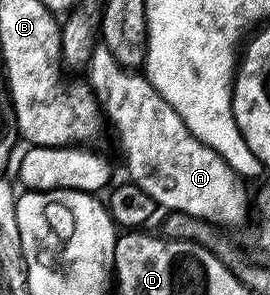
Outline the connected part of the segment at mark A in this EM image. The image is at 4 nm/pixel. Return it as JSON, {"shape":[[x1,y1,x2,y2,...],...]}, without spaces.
{"shape":[[95,44,88,66,88,84,98,98,105,120,114,128,118,136,118,145,122,148,122,157,126,160,126,169,130,172,129,180,139,185,163,210,172,213,186,213,205,221,211,226,242,225,246,216,252,213,252,193,246,190,247,182,238,176,232,167,216,151,212,151,200,139,188,131,184,119,170,104,154,90,152,83,141,72,126,69,108,51,105,45]]}

